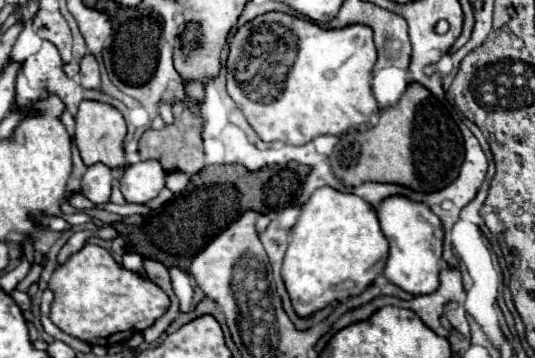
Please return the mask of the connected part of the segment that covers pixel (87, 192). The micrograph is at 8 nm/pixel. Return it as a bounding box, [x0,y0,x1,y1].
[81,163,113,203]

